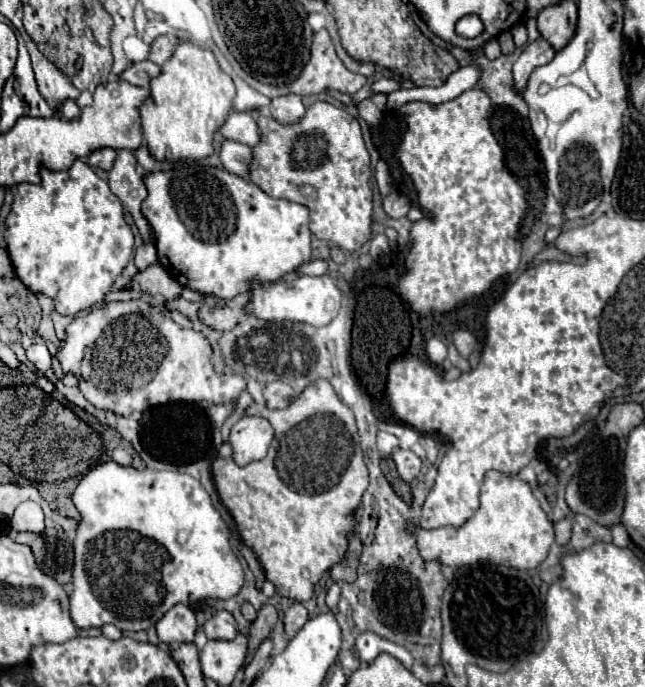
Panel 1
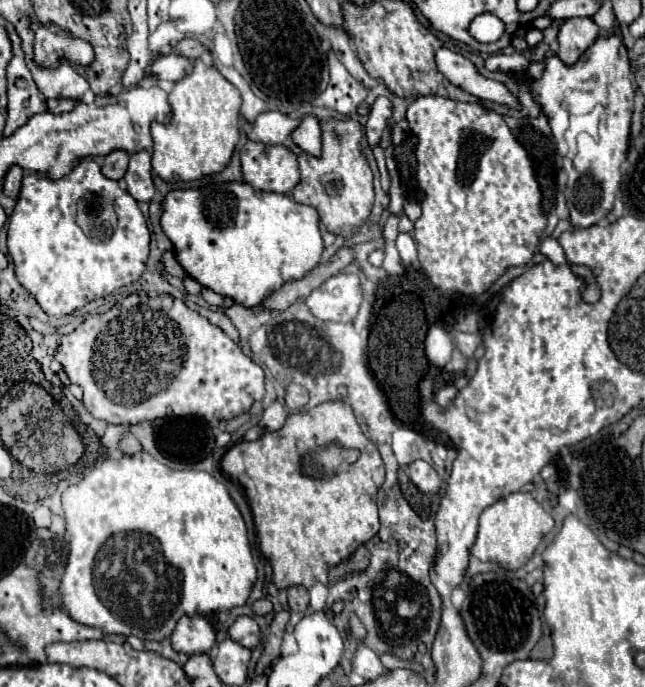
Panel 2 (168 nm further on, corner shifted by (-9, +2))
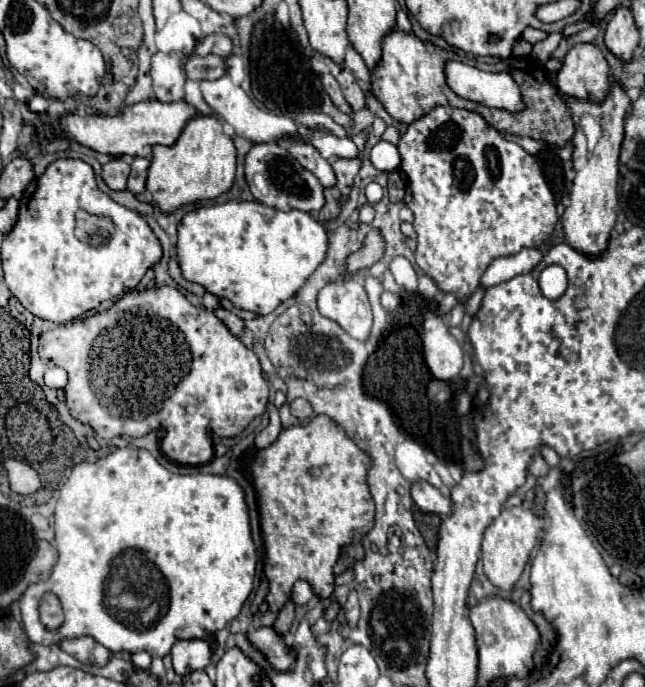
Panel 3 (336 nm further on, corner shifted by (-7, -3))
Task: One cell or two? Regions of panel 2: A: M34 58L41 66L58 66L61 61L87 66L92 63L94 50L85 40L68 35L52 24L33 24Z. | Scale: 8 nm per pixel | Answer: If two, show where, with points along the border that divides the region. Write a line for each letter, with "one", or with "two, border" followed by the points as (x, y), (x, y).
A: one

